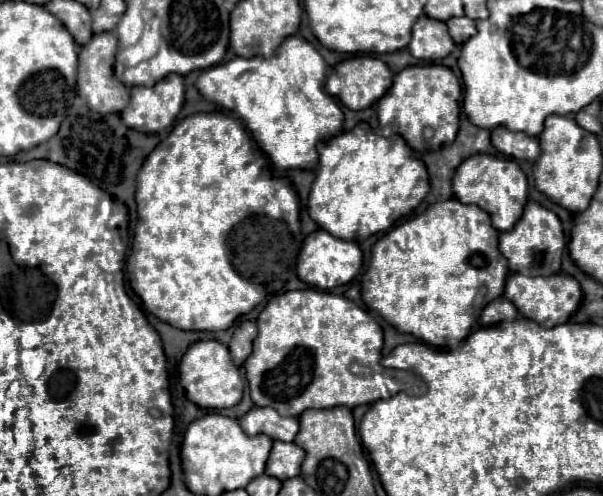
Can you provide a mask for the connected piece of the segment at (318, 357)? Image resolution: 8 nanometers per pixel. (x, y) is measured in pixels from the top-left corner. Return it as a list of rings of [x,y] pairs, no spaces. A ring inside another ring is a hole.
[[[317,289],[287,291],[273,297],[257,317],[259,335],[253,343],[253,353],[245,361],[245,375],[251,389],[251,399],[259,407],[275,407],[281,415],[299,417],[305,409],[327,407],[357,407],[379,399],[389,399],[399,391],[413,391],[415,375],[381,367],[383,331],[373,315],[361,309],[345,295],[333,295]]]

